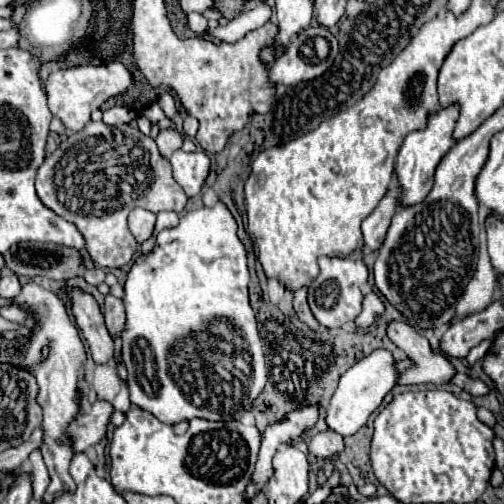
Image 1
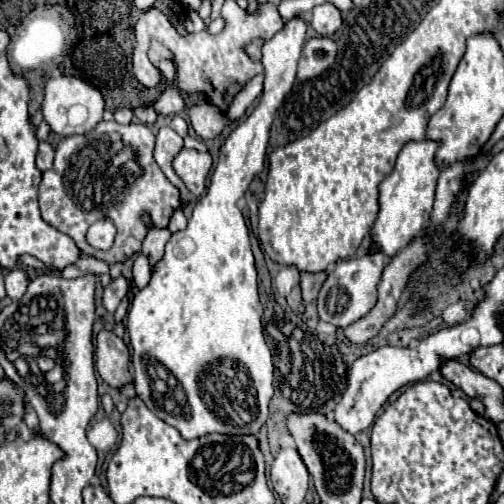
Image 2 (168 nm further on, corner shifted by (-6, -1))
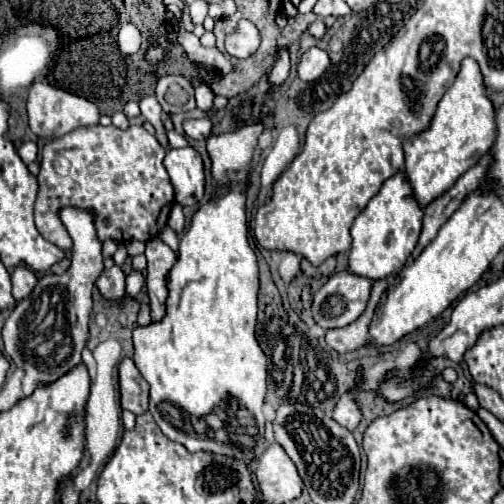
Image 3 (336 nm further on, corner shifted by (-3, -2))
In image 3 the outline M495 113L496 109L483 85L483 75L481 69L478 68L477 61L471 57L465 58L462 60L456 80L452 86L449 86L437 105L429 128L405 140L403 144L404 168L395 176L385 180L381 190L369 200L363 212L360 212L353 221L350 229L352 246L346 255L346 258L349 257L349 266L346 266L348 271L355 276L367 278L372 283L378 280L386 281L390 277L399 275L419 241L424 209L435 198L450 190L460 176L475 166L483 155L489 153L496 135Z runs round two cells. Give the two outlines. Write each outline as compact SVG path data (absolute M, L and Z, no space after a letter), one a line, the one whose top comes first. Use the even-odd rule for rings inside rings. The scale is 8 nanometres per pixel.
M471 57L465 58L456 80L437 105L429 128L405 140L403 144L402 170L413 189L413 198L421 209L450 190L460 176L489 153L496 135L495 113L477 61Z
M404 170L389 177L353 221L350 229L352 246L346 255L346 258L349 257L346 269L372 283L399 275L419 241L423 216L424 209L413 198L413 189L409 186Z

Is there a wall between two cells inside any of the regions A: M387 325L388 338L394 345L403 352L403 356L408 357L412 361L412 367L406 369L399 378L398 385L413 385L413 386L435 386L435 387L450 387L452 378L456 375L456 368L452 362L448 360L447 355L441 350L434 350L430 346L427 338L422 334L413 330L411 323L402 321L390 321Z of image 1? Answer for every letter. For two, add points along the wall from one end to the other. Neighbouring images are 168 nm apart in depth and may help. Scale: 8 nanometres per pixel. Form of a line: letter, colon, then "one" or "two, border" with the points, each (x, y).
A: one

